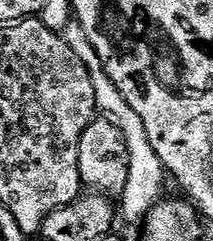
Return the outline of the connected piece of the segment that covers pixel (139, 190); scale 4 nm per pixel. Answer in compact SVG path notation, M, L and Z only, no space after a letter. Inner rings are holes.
M76 20L70 22L63 32L63 37L67 40L67 44L71 44L71 48L79 56L79 60L83 60L87 72L91 72L91 84L95 84L95 100L98 111L110 122L114 122L127 140L129 171L127 172L127 188L119 199L120 217L122 214L129 222L144 223L150 210L162 201L164 194L161 193L165 190L165 182L167 183L165 166L159 160L159 156L155 156L155 148L151 148L151 140L147 140L143 120L139 120L139 115L132 110L131 104L127 104L127 100L123 100L123 92L119 92L119 88L115 88L111 76L107 76L107 72L99 60L99 52L95 52L95 48L91 48L91 40L87 38L87 32L83 30L80 23Z

